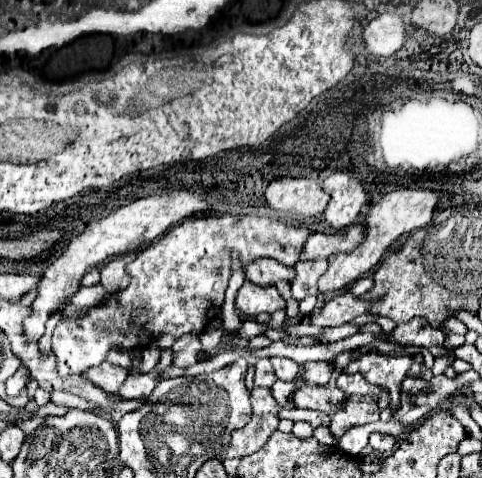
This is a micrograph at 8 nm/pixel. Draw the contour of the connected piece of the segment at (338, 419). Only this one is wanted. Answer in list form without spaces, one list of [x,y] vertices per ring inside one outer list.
[[[353,395],[347,399],[345,409],[331,415],[331,419],[331,433],[335,437],[341,437],[353,425],[379,421],[379,403],[377,399],[371,399],[371,395]]]

